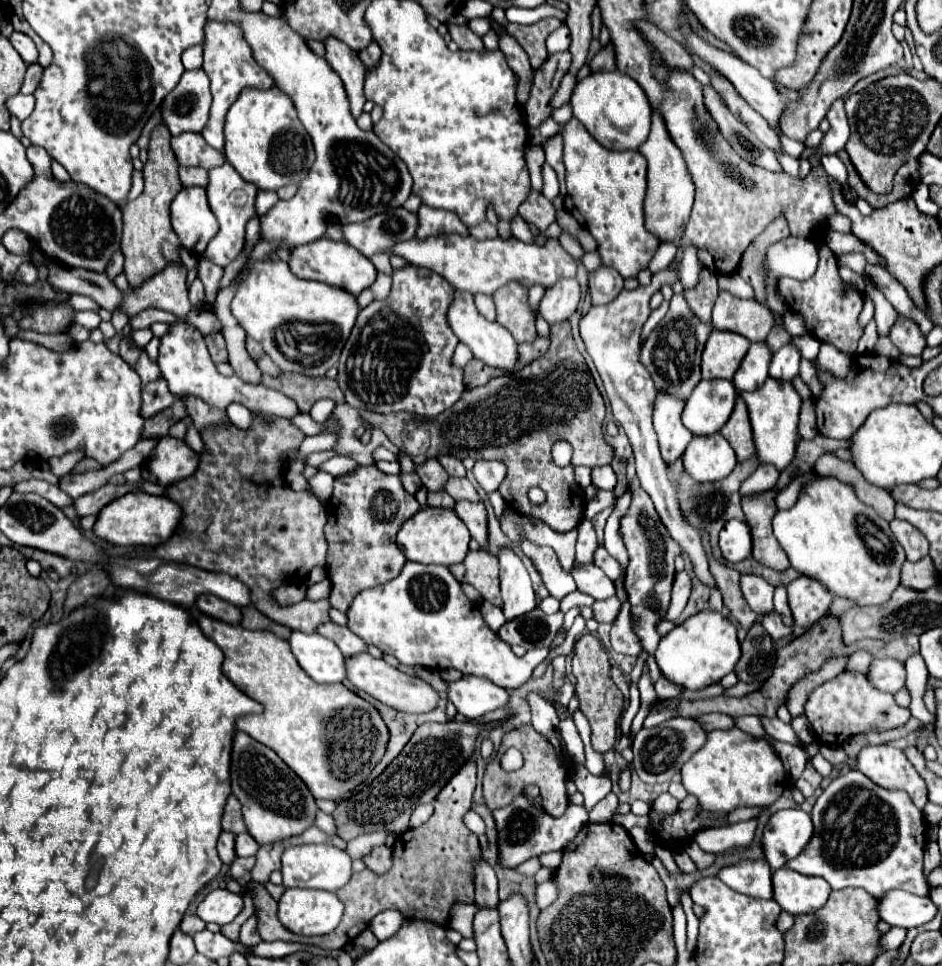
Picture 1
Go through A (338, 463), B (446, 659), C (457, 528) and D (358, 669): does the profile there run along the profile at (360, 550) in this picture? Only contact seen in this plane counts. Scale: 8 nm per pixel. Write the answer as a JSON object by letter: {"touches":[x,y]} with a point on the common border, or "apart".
{"A":{"touches":[348,474]},"B":{"touches":[376,586]},"C":{"touches":[398,531]},"D":"apart"}

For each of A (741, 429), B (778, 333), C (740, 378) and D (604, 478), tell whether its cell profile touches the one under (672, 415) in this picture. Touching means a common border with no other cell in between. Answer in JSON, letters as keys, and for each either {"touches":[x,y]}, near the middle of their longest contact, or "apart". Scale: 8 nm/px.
{"A":"apart","B":"apart","C":"apart","D":"apart"}

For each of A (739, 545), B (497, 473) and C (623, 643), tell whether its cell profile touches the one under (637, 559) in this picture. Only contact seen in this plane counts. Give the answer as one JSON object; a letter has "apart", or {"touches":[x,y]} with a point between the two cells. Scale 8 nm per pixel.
{"A":"apart","B":"apart","C":{"touches":[631,628]}}

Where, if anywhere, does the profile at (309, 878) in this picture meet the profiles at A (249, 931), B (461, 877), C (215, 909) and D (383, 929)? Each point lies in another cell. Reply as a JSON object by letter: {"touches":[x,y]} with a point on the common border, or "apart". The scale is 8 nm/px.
{"A":"apart","B":{"touches":[346,883]},"C":"apart","D":"apart"}

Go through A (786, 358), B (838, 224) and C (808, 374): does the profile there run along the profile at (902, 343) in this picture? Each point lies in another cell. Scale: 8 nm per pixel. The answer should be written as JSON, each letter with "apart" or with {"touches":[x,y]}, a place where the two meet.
{"A":"apart","B":"apart","C":"apart"}

